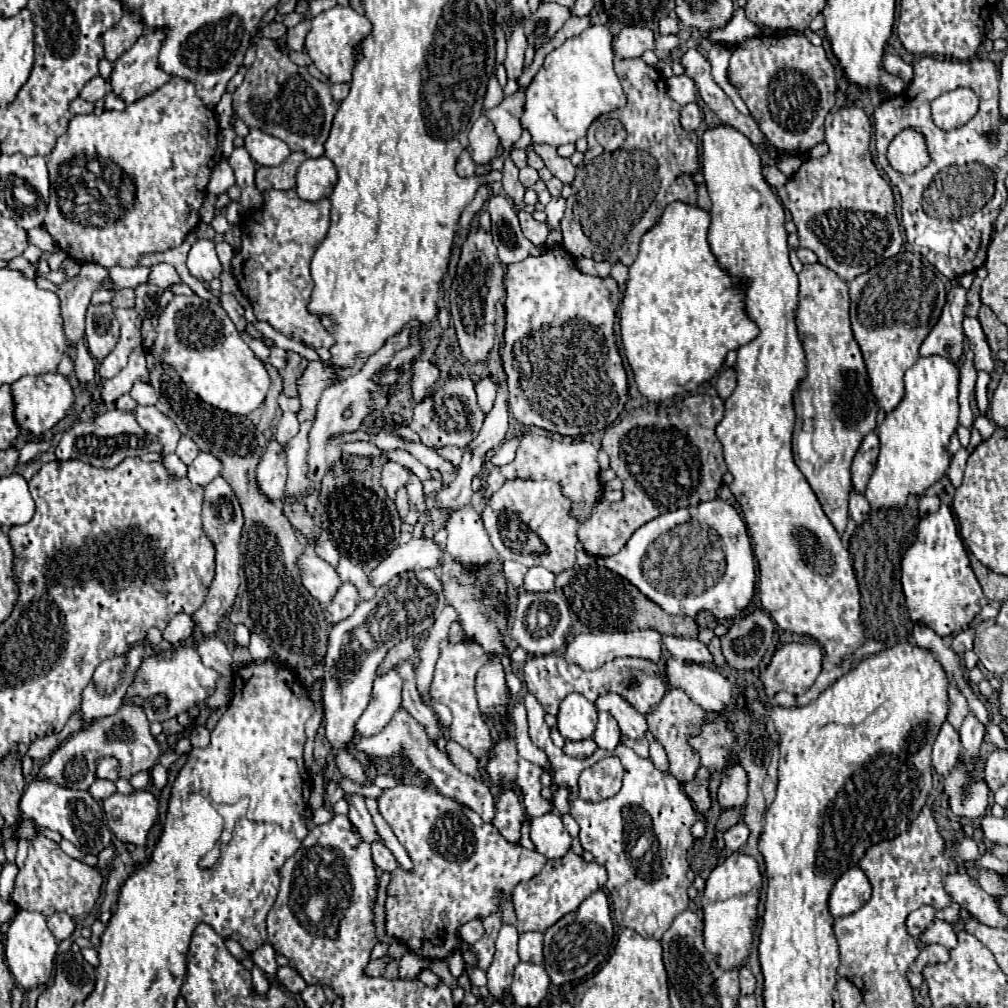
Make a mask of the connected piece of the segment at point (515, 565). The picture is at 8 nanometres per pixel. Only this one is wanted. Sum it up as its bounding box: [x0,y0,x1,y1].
[503,560,529,590]

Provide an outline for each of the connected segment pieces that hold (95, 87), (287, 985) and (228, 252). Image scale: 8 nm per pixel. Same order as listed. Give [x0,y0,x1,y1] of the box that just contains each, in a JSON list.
[[81,76,109,104],[277,966,305,994],[217,242,233,272]]

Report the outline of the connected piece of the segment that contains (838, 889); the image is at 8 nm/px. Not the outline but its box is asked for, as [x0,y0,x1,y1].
[829,866,871,916]

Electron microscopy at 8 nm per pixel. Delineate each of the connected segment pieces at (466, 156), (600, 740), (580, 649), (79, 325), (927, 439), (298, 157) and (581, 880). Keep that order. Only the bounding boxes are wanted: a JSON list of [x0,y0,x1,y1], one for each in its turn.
[[457,148,477,176],[593,712,621,752],[565,628,663,670],[55,264,109,344],[865,356,959,508],[255,152,305,194],[511,850,607,932]]

